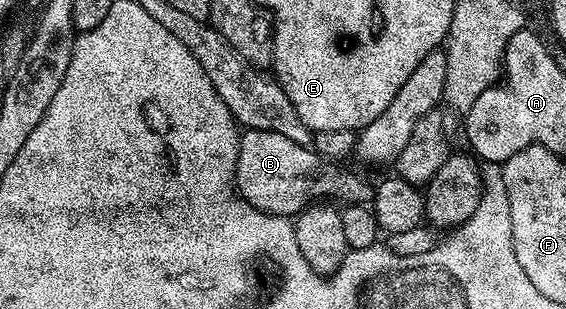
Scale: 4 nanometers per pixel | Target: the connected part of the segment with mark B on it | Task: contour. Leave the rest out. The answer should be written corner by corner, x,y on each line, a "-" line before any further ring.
245,130
240,137
235,184
243,199
250,201
250,205
254,205
254,209
262,209
267,215
295,217
305,207
323,200
325,197
344,205
367,204
373,198
374,183
371,183
362,172
351,171
350,168
344,166
348,165
340,161
325,162
311,146
298,145
294,141
290,141
290,137
282,137
282,133

